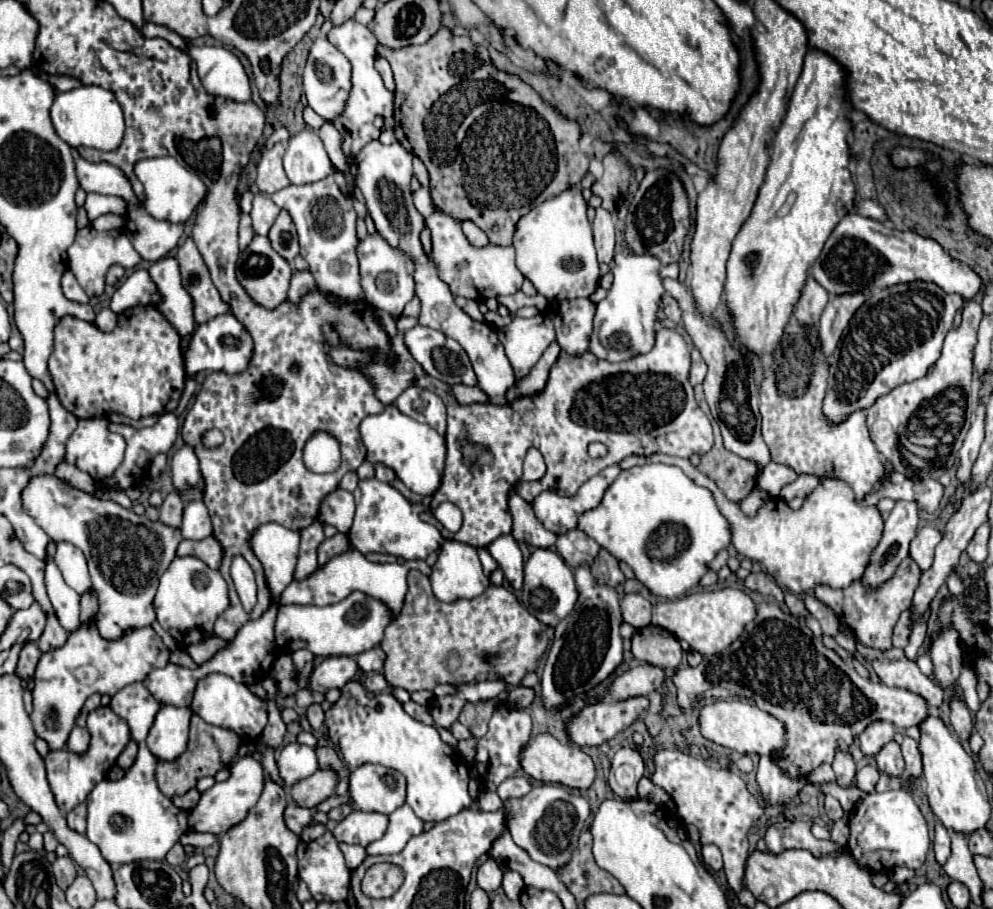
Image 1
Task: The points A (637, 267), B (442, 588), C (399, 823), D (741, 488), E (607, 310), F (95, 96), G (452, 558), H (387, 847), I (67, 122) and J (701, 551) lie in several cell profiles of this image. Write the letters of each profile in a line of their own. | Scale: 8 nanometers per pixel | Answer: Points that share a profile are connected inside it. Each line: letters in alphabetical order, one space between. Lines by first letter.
A E
B G
C H
D
F I
J

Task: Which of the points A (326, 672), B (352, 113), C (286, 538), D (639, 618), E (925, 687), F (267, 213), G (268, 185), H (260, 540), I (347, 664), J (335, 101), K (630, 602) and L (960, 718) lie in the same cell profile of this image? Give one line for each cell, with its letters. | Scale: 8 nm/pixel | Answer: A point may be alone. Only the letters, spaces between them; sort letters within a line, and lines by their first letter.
A I
B
C H
D K
E
F
G
J
L

